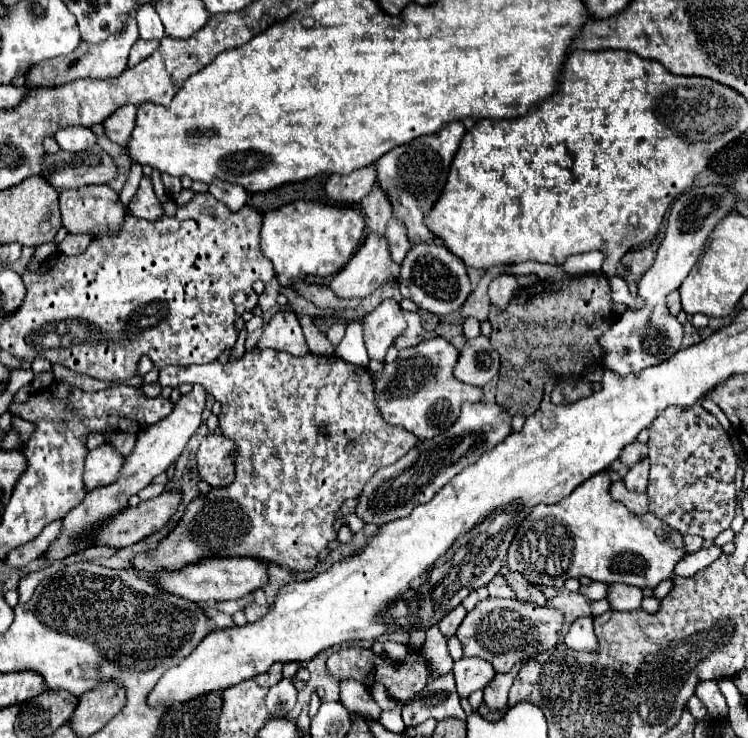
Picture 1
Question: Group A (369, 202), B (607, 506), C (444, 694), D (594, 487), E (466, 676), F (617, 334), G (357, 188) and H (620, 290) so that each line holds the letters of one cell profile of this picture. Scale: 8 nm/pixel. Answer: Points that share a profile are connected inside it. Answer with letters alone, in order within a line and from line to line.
A
B D
C
E
F
G
H

